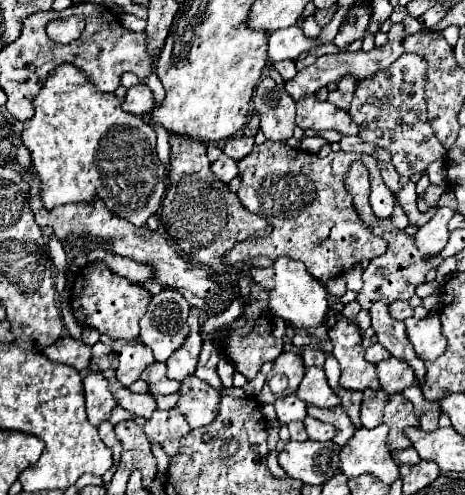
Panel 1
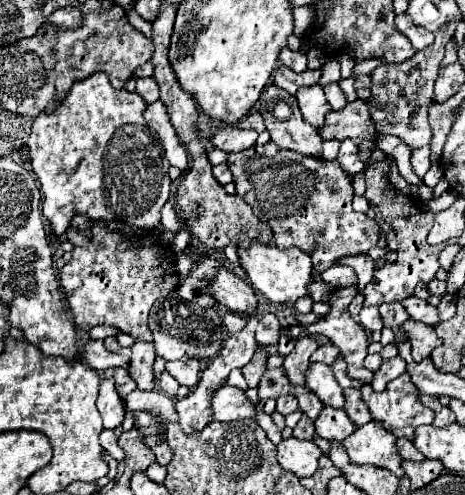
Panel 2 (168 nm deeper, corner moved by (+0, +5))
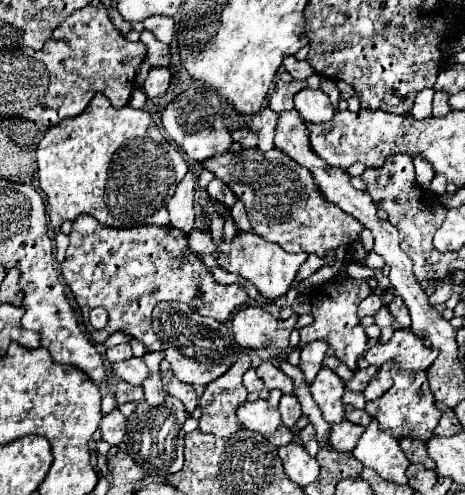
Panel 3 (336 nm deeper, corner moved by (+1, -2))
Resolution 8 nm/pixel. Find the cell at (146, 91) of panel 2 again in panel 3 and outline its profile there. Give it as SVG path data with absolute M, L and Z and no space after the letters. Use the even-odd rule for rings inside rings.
M151 68L149 70L149 76L145 80L145 94L147 98L157 98L161 94L165 94L165 90L169 88L169 82L171 82L171 72L169 68Z

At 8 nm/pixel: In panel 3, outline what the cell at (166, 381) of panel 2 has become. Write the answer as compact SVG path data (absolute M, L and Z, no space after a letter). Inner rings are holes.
M173 397L167 398L161 406L149 406L141 402L135 412L127 418L125 432L125 452L147 472L157 476L171 476L183 466L183 424L187 420L187 412L183 403Z

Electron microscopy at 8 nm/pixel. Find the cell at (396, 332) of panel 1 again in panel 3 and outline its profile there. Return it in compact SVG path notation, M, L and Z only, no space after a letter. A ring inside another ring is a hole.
M399 296L393 298L393 302L389 304L389 310L391 310L391 314L395 316L395 320L397 320L403 328L411 326L411 318L407 316L407 306L403 304L403 300L399 300Z

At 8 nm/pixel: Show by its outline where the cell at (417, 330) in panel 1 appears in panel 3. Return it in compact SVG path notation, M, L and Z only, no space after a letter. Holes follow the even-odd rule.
M395 330L389 342L373 344L363 354L363 358L375 366L381 366L387 360L395 360L403 370L411 372L411 370L427 370L437 358L437 350L427 348L423 340L417 338L411 330Z

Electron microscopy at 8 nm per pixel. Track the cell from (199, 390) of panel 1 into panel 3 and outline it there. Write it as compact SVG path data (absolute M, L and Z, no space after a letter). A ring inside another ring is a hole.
M267 400L245 402L243 406L239 406L237 418L243 424L243 428L263 434L277 448L289 444L293 438L293 432L281 424L279 408L271 406Z

